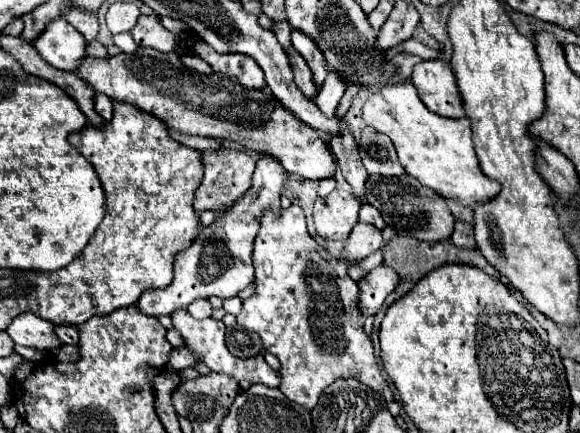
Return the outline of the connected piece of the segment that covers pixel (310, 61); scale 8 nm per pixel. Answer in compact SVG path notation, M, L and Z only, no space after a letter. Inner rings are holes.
M293 31L291 33L291 43L303 55L303 59L307 61L307 65L311 67L311 73L315 75L315 83L319 83L319 89L321 89L321 85L323 85L323 81L327 77L327 69L325 69L325 61L323 61L321 51L313 43L313 39L309 39L307 35L303 35L301 31Z

